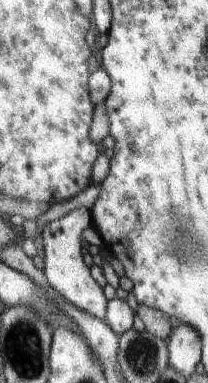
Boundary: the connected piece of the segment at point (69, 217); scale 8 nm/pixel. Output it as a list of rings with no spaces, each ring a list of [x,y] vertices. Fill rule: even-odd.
[[[74,208],[66,216],[59,220],[54,220],[45,225],[41,237],[44,244],[45,268],[43,274],[46,282],[72,306],[78,310],[90,314],[99,320],[105,321],[107,314],[108,300],[103,292],[103,287],[92,278],[90,268],[83,260],[82,234],[84,230],[92,226],[92,218],[87,208]]]

